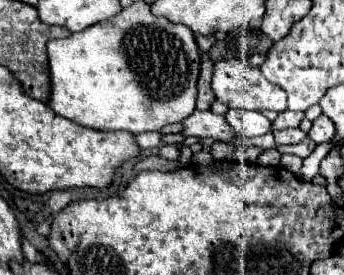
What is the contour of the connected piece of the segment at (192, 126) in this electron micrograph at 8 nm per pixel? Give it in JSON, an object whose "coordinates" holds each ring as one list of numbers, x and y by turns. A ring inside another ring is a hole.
{"coordinates":[[196,110,192,116,188,116,184,120,184,136,198,136,198,138,214,138,214,140,238,140,240,136,232,136,232,128,228,128,228,122,224,120,224,116,218,116,210,110,200,112]]}

